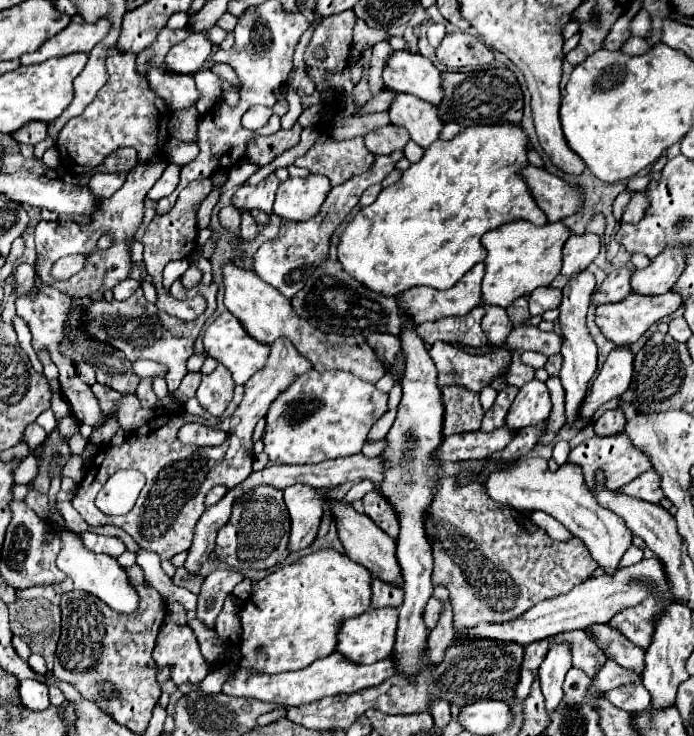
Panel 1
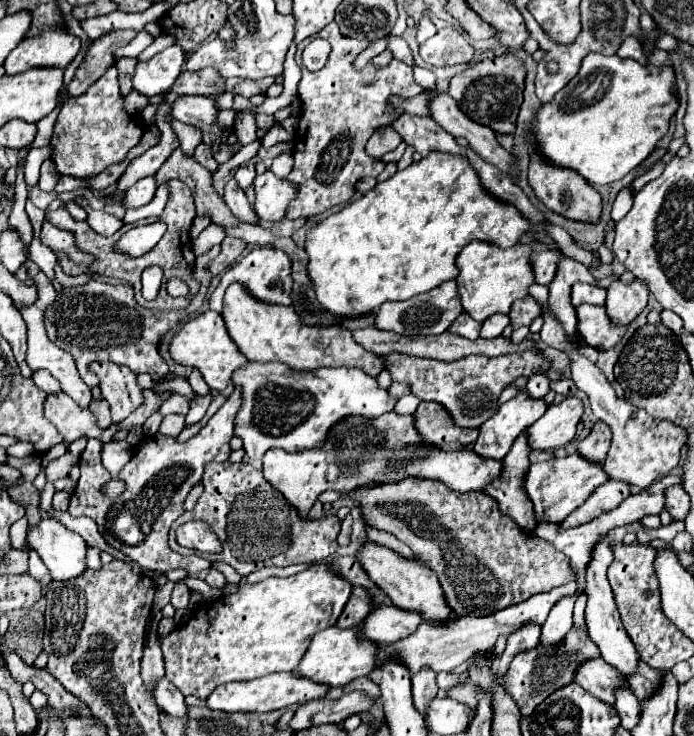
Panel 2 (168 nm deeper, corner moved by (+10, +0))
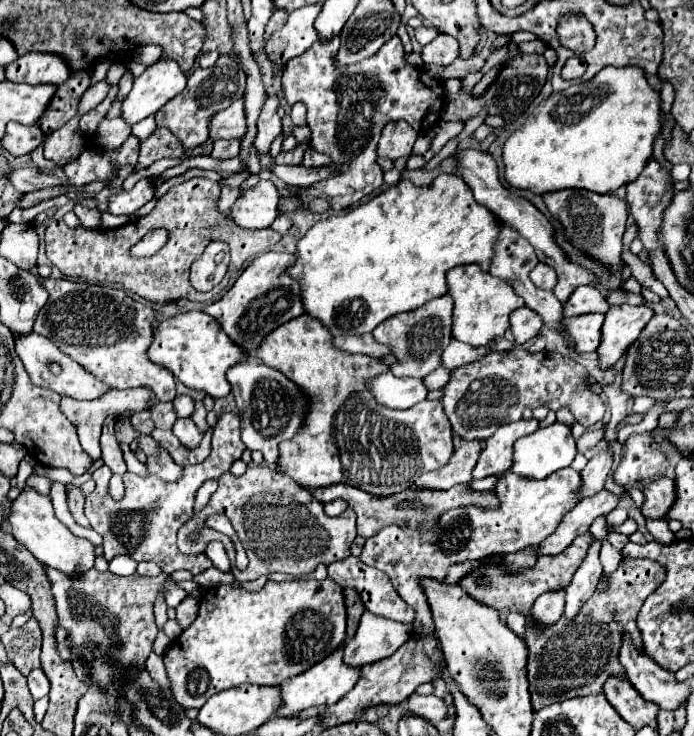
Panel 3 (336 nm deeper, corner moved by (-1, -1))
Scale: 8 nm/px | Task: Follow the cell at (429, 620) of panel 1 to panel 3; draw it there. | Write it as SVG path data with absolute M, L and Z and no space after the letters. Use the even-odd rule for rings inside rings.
M364 611L356 635L344 643L344 663L360 669L390 657L412 637L412 633L414 629L408 629L408 625L396 625L396 621Z

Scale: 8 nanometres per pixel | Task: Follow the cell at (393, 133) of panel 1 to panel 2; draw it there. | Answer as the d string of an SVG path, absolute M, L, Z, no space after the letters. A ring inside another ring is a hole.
M385 126L385 128L379 128L367 142L367 152L369 156L373 158L381 158L383 154L395 150L397 146L401 144L401 136L391 128L391 126Z

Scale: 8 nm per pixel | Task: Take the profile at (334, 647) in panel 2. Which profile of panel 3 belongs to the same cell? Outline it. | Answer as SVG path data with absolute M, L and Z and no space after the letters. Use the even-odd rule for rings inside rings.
M340 647L340 649L336 649L336 653L332 653L324 661L316 663L306 673L300 673L300 675L280 683L282 705L278 707L276 715L278 717L296 717L296 715L300 715L300 711L314 707L314 705L318 705L318 707L334 705L336 701L340 701L340 697L344 697L344 693L348 693L348 689L352 689L352 685L356 685L356 677L360 677L360 669L348 669L348 665L344 665L342 647Z

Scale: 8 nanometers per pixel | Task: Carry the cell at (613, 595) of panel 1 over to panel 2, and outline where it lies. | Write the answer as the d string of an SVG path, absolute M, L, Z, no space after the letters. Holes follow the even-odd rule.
M569 582L569 584L563 584L559 588L553 588L549 592L541 592L541 594L535 594L531 596L529 600L525 602L519 602L519 604L513 604L501 612L495 612L495 614L489 614L489 616L481 616L481 618L475 618L475 616L453 616L451 620L445 620L445 622L423 622L417 632L413 632L411 636L387 646L385 650L381 650L381 658L379 658L379 664L381 666L381 660L385 660L385 656L389 656L389 652L397 652L401 656L401 660L405 660L405 664L409 664L409 670L415 674L419 668L423 666L431 666L435 672L443 672L443 670L453 670L457 668L459 664L467 662L469 658L481 654L481 652L489 652L491 648L495 648L495 642L499 636L511 636L513 632L517 632L519 628L523 628L525 624L539 624L543 626L545 624L545 618L547 614L551 612L551 608L565 596L573 596L577 594L577 582Z

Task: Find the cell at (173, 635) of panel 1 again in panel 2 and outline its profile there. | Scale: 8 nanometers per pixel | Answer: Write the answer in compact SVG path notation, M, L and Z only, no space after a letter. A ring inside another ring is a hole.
M319 562L289 578L267 578L257 584L245 584L237 594L221 596L213 600L211 606L201 602L187 624L179 624L171 634L159 636L167 680L173 682L183 692L183 696L207 700L207 696L219 684L233 680L253 680L273 672L291 672L305 656L313 636L337 622L351 596L351 590L353 584L347 578L333 572L329 564Z

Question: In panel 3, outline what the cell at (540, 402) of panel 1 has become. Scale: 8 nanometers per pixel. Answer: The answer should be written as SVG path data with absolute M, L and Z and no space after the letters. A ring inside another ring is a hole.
M520 419L512 425L502 425L492 437L488 437L480 453L480 459L472 471L472 477L484 479L484 477L492 477L508 471L512 465L512 449L516 439L534 433L536 429L538 429L536 419L530 419L530 421Z

